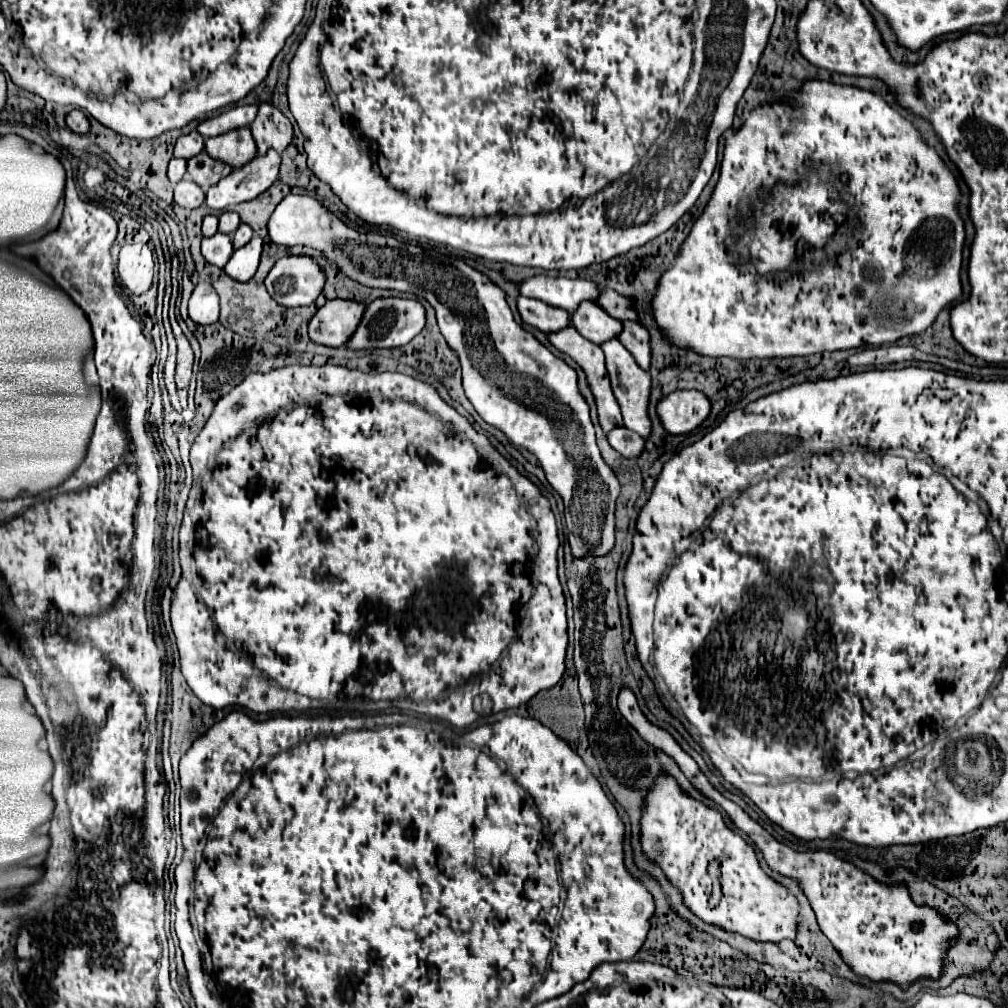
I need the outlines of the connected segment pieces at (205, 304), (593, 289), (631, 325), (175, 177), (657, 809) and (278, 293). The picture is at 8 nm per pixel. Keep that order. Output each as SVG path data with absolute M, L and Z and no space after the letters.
M196 284L188 300L188 314L198 324L212 324L218 320L218 294L212 284Z
M534 276L522 282L520 292L528 298L536 298L548 302L550 306L564 308L568 312L576 310L582 300L596 302L600 296L600 286L596 282L584 278L550 278L550 276Z
M624 322L624 330L618 340L628 348L640 368L648 370L652 350L650 350L650 334L640 322Z
M172 158L170 166L168 166L168 178L172 184L180 182L186 174L186 160L184 158Z
M658 774L648 788L648 796L642 804L640 816L640 846L642 854L652 860L664 876L682 894L684 906L694 912L702 922L714 924L726 932L736 932L756 942L782 942L796 938L800 920L800 904L790 890L764 874L754 848L732 828L726 826L722 814L716 808L706 806L702 800L688 796L674 776Z
M284 256L266 278L268 294L282 306L308 306L322 292L326 274L312 256Z

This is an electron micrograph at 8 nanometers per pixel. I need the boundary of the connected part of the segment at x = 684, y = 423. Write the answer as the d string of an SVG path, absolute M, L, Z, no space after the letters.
M676 390L658 404L658 416L670 434L686 434L710 416L710 400L704 392Z

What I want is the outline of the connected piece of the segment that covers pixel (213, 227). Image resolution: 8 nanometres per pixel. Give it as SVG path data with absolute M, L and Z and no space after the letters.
M208 214L202 222L202 234L204 236L214 236L218 232L218 216L216 214Z

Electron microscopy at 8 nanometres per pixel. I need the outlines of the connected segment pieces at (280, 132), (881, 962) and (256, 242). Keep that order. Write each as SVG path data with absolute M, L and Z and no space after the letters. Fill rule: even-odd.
M264 102L258 108L256 120L250 124L252 136L258 146L258 154L274 148L276 152L284 152L284 148L292 140L292 124L290 120L272 104Z
M626 686L620 688L618 708L620 714L628 720L628 724L632 724L648 744L664 750L678 762L680 770L686 774L686 778L690 778L694 788L704 792L708 798L718 802L728 812L732 822L752 838L756 848L760 848L772 870L780 872L782 876L796 878L802 884L816 912L820 930L826 934L826 938L832 942L832 946L838 950L838 954L844 958L844 962L852 968L854 974L866 976L874 982L894 982L902 990L908 990L914 982L922 978L940 980L946 952L950 944L958 940L960 932L958 926L952 922L952 918L944 916L936 908L930 908L928 904L916 904L910 898L906 884L878 882L860 868L856 868L852 862L842 860L826 850L798 852L786 846L784 842L778 842L758 822L754 822L736 802L722 796L710 784L706 774L698 768L696 760L678 746L672 734L660 726L654 726L642 714L634 692ZM914 924L920 924L920 928L916 930Z
M254 234L246 246L242 246L232 254L230 262L224 266L226 274L238 282L248 282L256 274L260 254L262 254L262 238Z

